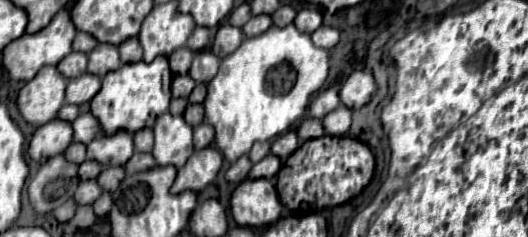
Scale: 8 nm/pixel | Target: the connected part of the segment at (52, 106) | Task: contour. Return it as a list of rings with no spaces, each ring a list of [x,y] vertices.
[[[47,65],[19,91],[19,113],[29,125],[35,127],[53,121],[57,117],[57,111],[65,103],[65,87],[67,79],[61,77],[61,73],[55,67]]]

